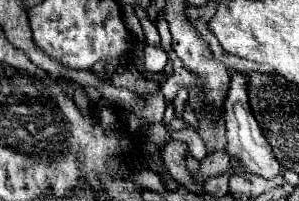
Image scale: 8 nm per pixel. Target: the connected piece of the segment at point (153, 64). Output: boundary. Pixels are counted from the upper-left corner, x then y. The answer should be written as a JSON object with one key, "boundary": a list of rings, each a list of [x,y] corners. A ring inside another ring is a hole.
{"boundary":[[[145,42],[143,46],[143,56],[145,56],[145,68],[147,72],[153,72],[153,74],[159,74],[165,70],[165,64],[167,64],[167,52],[163,48],[157,48],[157,46],[151,46]]]}

